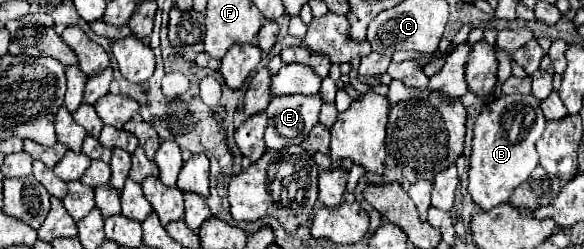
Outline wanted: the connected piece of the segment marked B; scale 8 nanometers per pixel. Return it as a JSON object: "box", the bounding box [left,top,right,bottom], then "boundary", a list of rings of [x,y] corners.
{"box":[468,94,546,210],"boundary":[[[508,94],[482,106],[474,124],[468,170],[468,192],[482,210],[492,210],[498,204],[508,202],[512,190],[528,180],[538,166],[538,150],[534,144],[542,136],[544,126],[546,120],[540,112],[540,100],[532,94]]]}

